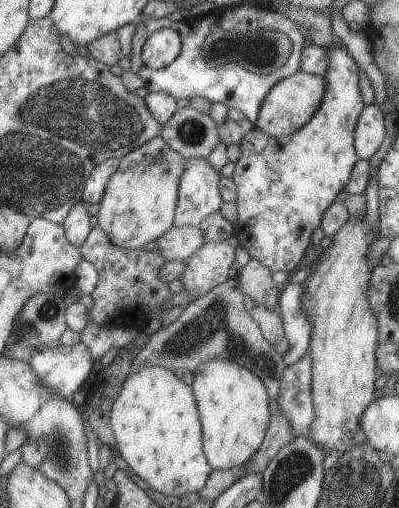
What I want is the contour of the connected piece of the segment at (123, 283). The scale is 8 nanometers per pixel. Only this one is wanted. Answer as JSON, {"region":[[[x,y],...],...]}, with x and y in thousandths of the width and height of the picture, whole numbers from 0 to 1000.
{"region":[[[241,437],[201,492],[211,510],[226,514],[246,533],[246,559],[228,579],[236,596],[226,610],[226,628],[248,644],[323,642],[343,650],[383,624],[401,626],[424,612],[383,616],[434,581],[424,573],[421,557],[396,543],[398,528],[416,516],[398,492],[371,496],[291,484]]]}

